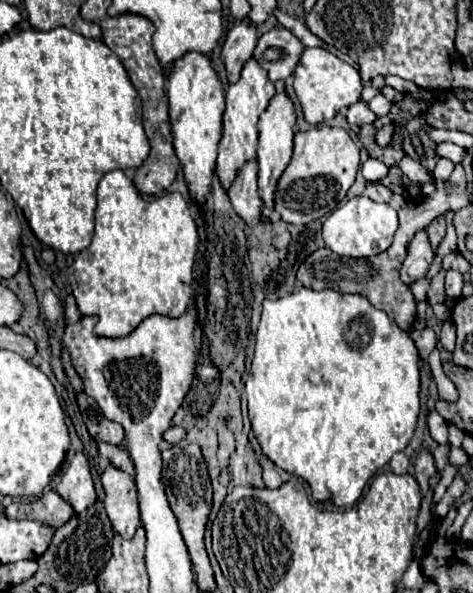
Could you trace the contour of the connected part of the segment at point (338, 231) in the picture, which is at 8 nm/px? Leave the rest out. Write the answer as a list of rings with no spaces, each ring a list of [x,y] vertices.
[[[357,196],[340,206],[323,222],[325,246],[331,248],[337,256],[367,258],[367,256],[377,256],[391,246],[393,234],[397,230],[397,212],[389,204],[377,204],[367,196]]]

